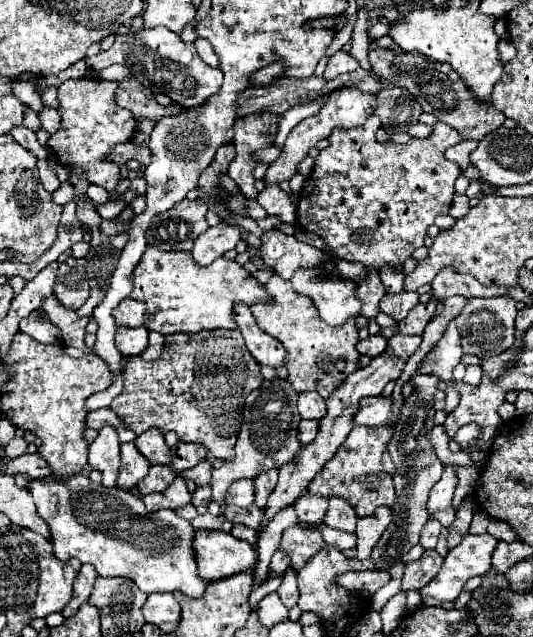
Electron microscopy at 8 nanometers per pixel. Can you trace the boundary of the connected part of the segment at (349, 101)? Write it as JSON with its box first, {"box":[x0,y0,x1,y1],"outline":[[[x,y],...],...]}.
{"box":[263,89,377,185],"outline":[[[337,89],[331,93],[329,101],[321,107],[321,111],[313,117],[307,117],[303,119],[287,137],[283,149],[281,149],[281,155],[269,165],[263,181],[265,185],[279,185],[281,181],[289,181],[295,173],[297,173],[297,167],[299,163],[307,157],[309,149],[315,147],[321,139],[325,139],[335,127],[357,127],[361,123],[365,123],[365,119],[373,113],[377,101],[375,101],[375,95],[369,95],[369,93],[361,93],[357,89]]]}

